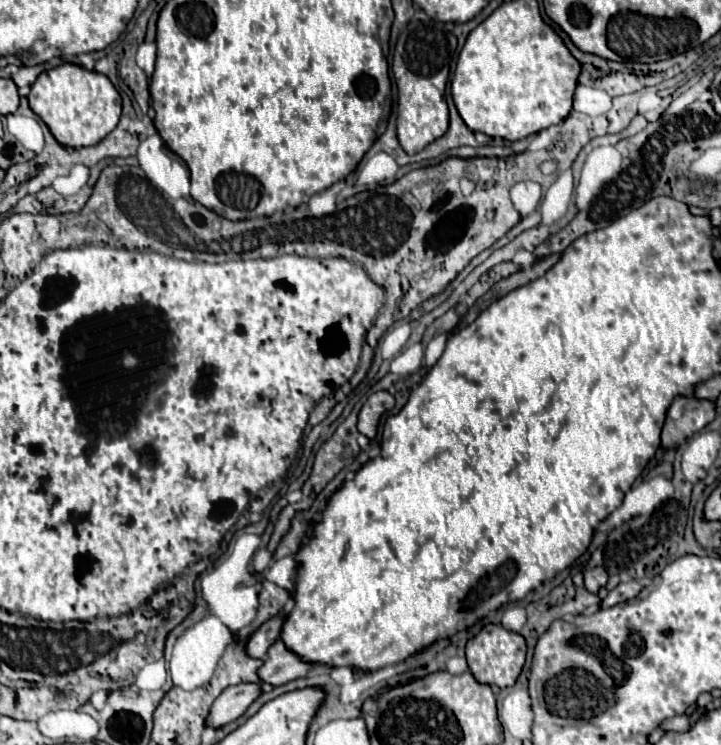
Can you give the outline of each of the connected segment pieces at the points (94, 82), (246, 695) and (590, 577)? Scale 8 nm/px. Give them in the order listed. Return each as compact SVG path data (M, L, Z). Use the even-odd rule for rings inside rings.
M63 63L37 77L31 85L29 107L45 121L61 145L79 149L95 145L117 127L121 117L121 95L105 75L73 63Z
M241 683L225 689L213 703L213 713L209 713L209 727L223 727L237 717L241 717L247 707L261 695L259 683Z
M595 567L585 571L585 589L591 593L597 593L601 587L607 585L609 575L605 567Z

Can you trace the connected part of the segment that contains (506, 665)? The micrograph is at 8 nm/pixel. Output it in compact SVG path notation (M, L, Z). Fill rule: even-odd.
M485 625L467 643L467 663L469 663L469 669L475 675L475 679L479 683L497 685L499 689L515 685L515 681L523 669L523 663L525 663L525 653L527 653L525 639L519 633L507 631L501 625Z

